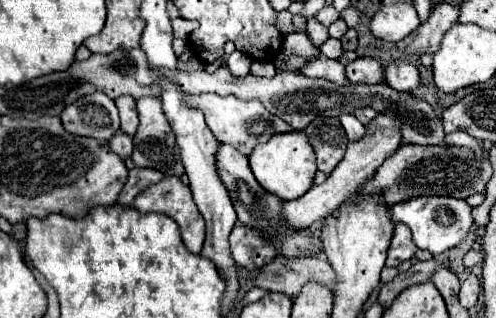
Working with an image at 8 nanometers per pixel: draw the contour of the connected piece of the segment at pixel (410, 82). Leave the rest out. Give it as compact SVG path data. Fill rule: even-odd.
M397 61L387 65L385 79L387 79L387 85L397 91L413 91L419 85L419 71L411 63Z

